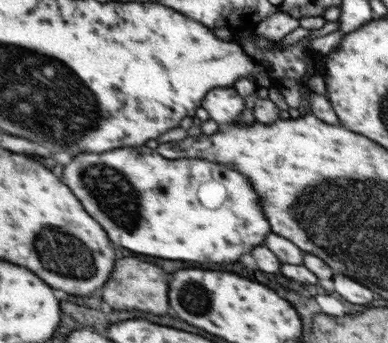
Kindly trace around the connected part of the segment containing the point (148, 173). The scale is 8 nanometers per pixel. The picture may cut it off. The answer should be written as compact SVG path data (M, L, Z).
M144 144L133 148L119 147L111 150L111 154L77 154L75 160L65 166L63 182L75 190L75 198L105 230L109 242L129 248L135 254L189 262L233 262L253 246L259 246L269 232L257 204L257 194L241 172L206 159L166 159Z

